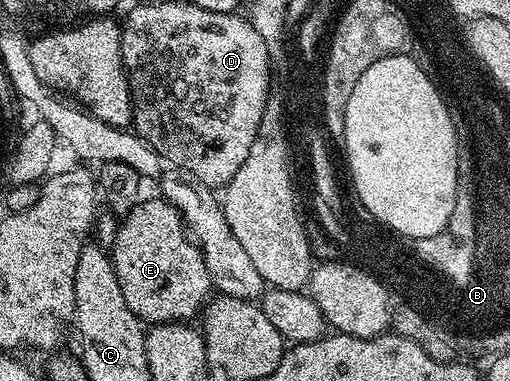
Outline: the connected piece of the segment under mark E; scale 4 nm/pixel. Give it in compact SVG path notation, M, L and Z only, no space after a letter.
M140 199L139 203L133 206L133 210L129 210L126 216L122 217L117 230L117 240L109 249L109 255L117 274L117 282L121 286L121 294L125 294L129 310L133 310L133 314L144 325L194 321L194 316L196 319L202 313L203 305L212 295L212 282L201 248L188 235L183 214L165 199Z

